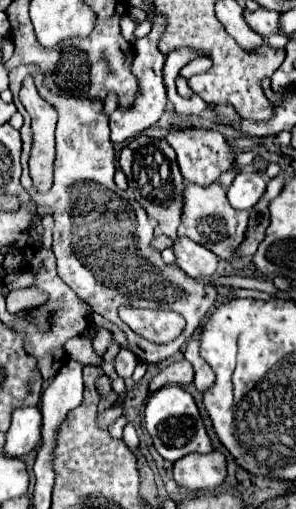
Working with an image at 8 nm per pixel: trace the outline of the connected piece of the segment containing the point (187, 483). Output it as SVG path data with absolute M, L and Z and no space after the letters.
M222 452L192 454L174 462L174 480L186 490L212 492L224 484L226 458Z

